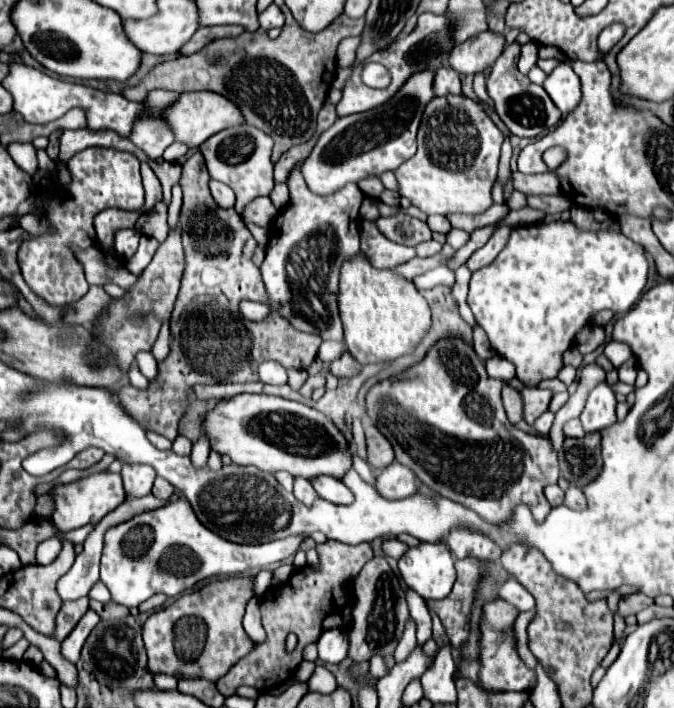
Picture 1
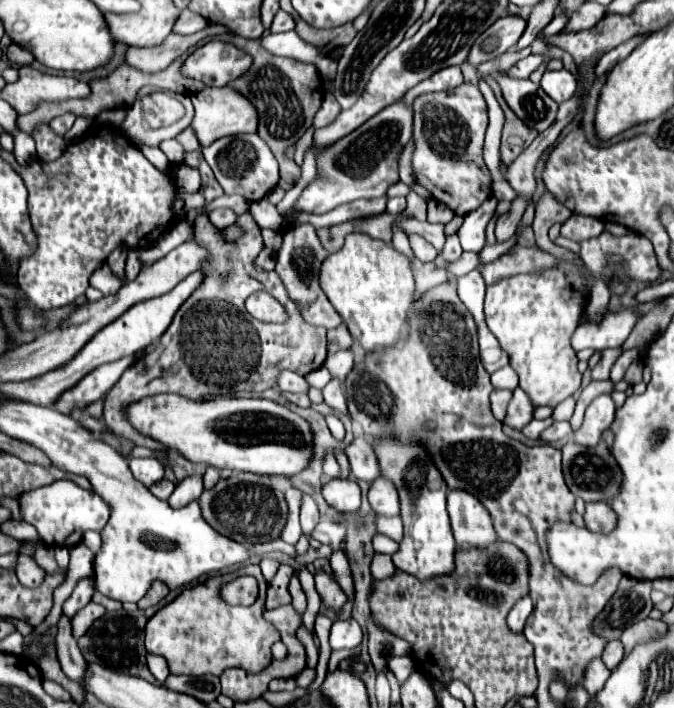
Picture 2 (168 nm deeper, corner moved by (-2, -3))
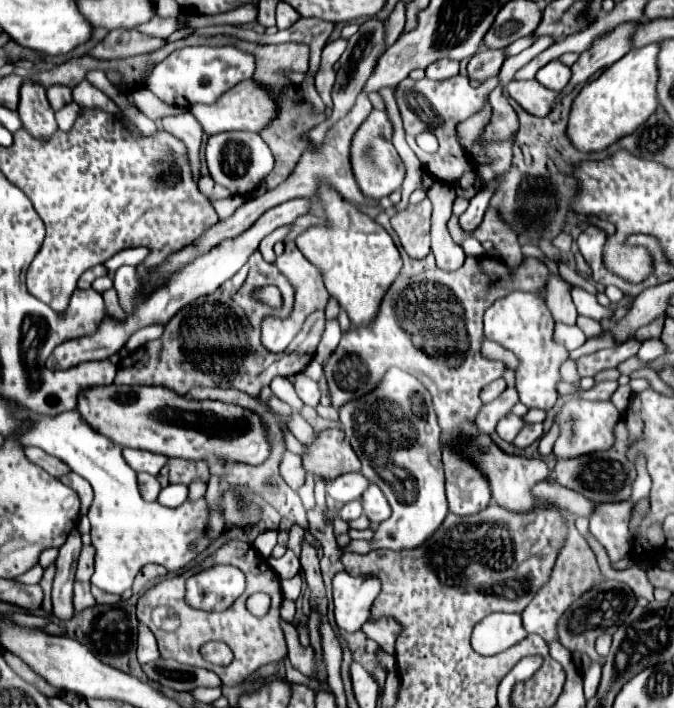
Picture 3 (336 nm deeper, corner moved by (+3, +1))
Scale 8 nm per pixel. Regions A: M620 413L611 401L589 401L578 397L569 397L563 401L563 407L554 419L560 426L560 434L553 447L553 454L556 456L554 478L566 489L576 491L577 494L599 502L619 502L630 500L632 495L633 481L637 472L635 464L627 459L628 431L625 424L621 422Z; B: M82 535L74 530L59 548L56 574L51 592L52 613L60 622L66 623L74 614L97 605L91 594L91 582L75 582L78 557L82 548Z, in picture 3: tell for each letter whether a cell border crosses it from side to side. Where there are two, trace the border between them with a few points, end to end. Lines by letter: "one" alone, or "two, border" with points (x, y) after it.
A: two, border (620, 421), (613, 427), (613, 442), (609, 447), (557, 460)
B: two, border (74, 581), (72, 595), (74, 613)

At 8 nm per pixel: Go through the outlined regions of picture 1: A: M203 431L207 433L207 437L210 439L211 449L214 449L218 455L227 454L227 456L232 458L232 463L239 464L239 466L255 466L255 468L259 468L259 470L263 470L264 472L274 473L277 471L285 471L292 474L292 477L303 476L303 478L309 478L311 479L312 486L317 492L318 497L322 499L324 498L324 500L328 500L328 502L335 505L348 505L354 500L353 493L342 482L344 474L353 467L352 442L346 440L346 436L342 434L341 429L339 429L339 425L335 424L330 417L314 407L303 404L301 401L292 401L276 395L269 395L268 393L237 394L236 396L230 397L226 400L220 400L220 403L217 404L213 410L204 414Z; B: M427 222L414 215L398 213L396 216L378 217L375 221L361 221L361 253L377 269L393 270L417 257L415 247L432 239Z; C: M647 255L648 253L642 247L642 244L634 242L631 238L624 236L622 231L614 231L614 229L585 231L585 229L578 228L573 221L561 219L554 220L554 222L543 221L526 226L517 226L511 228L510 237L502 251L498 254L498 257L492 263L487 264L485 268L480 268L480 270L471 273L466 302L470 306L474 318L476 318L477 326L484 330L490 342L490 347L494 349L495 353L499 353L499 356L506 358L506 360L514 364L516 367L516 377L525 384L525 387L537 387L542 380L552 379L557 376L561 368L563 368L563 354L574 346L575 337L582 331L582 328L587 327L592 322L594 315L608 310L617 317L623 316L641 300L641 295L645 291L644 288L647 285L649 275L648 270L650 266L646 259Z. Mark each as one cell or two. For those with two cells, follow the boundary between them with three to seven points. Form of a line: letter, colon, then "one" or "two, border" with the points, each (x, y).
A: two, border (311, 479), (317, 475), (327, 474), (341, 480)
B: two, border (375, 221), (377, 229), (388, 239), (395, 243), (414, 247)
C: one

